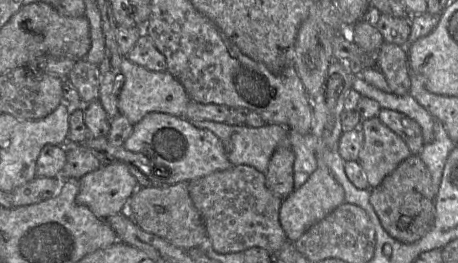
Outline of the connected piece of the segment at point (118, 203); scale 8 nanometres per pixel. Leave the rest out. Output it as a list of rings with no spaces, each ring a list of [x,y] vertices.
[[[122,162],[102,164],[79,179],[76,202],[87,206],[98,218],[121,213],[139,188],[129,165]]]

